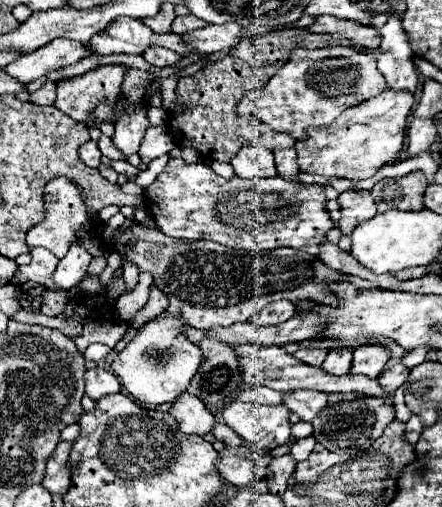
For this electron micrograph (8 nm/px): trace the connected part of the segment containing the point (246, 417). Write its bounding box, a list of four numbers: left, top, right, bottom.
[223,400,291,452]

